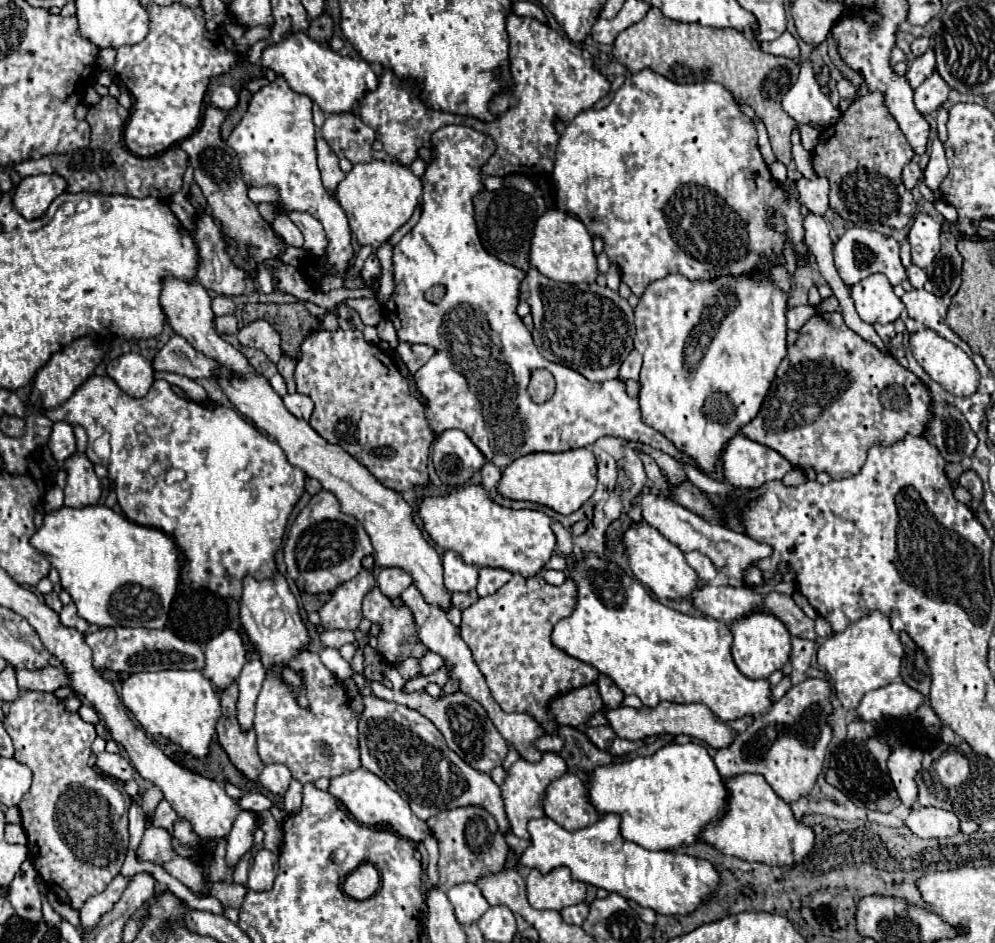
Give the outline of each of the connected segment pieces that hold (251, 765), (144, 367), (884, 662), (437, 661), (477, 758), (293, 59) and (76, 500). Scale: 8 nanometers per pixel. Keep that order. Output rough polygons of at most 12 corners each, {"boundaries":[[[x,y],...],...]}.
{"boundaries":[[[237,682],[221,694],[217,724],[221,748],[251,782],[265,768],[255,732],[237,722]],[[121,354],[107,376],[133,398],[153,384],[153,364],[141,354]],[[871,612],[831,634],[817,662],[855,710],[895,682],[903,646]],[[375,588],[363,616],[381,628],[377,652],[391,664],[419,660],[421,676],[443,666],[423,646],[413,612]],[[399,684],[373,694],[427,716],[447,746],[479,772],[509,746],[485,708],[463,692],[433,698]],[[305,32],[263,50],[261,64],[327,114],[379,84],[369,62]],[[71,454],[67,472],[65,506],[81,508],[97,504],[99,478],[91,460]]]}

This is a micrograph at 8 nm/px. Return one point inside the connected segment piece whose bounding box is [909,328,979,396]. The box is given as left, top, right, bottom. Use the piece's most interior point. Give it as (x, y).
(948, 365)

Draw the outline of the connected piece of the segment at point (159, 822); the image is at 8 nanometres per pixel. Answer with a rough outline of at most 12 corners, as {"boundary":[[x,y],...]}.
{"boundary":[[167,800],[155,810],[153,826],[161,826],[171,834],[177,812]]}

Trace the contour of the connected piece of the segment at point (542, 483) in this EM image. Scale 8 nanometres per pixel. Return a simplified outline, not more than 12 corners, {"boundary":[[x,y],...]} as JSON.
{"boundary":[[591,450],[531,452],[501,474],[511,500],[573,514],[597,486]]}

